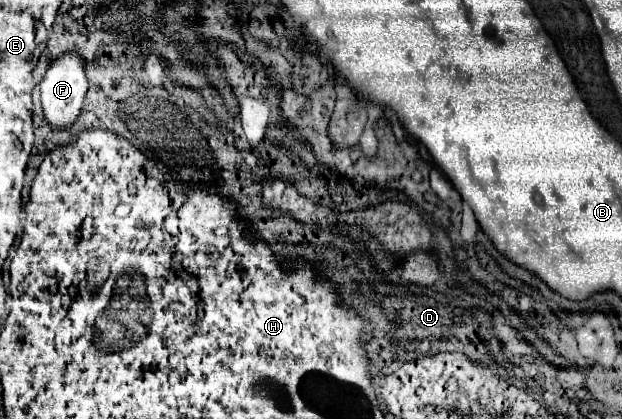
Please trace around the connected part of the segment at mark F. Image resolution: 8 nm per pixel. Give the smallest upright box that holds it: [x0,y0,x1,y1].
[40,53,88,131]

